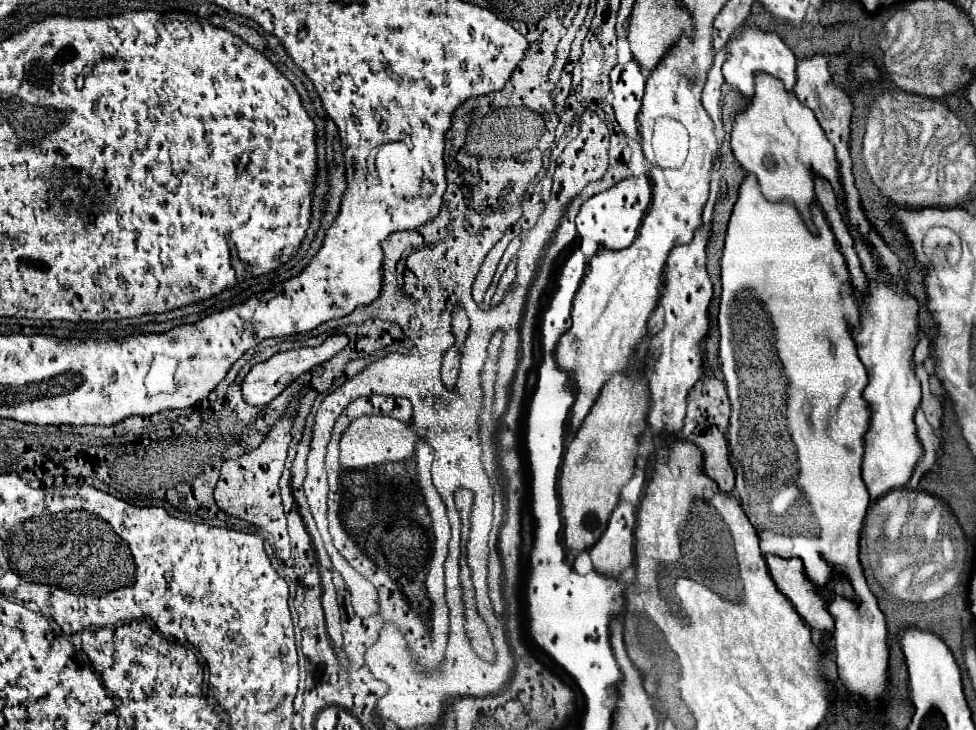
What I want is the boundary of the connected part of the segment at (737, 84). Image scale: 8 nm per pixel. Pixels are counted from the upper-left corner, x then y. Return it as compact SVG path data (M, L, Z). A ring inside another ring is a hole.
M744 27L742 31L738 31L738 35L734 35L728 41L726 49L728 49L728 59L722 67L724 79L732 89L738 89L744 97L754 95L754 73L758 73L758 71L780 79L786 89L794 87L794 83L796 83L796 71L794 71L796 57L790 51L790 47L776 33L762 31L758 27Z

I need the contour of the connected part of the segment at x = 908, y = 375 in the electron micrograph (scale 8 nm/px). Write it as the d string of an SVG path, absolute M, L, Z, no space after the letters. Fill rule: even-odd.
M854 231L856 251L860 255L862 267L870 279L870 297L862 299L860 307L860 331L854 333L858 347L858 357L868 371L868 385L864 389L864 399L870 409L870 427L864 435L864 465L862 479L870 493L870 501L880 499L888 491L902 489L912 479L916 465L922 461L924 449L916 435L914 415L920 407L920 383L912 369L912 349L916 345L916 313L918 301L906 291L894 293L886 285L886 277L880 273L878 265L872 261L862 235Z

